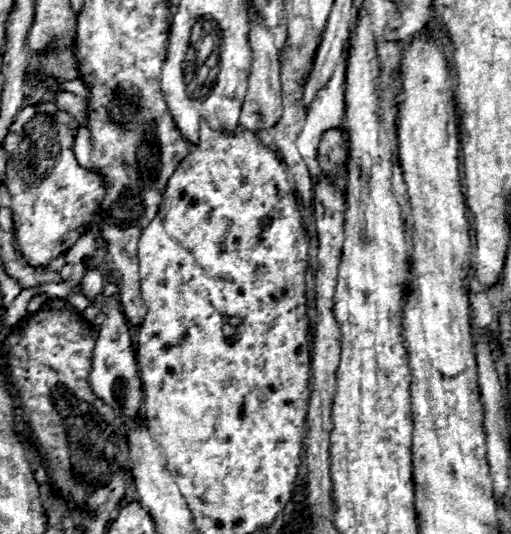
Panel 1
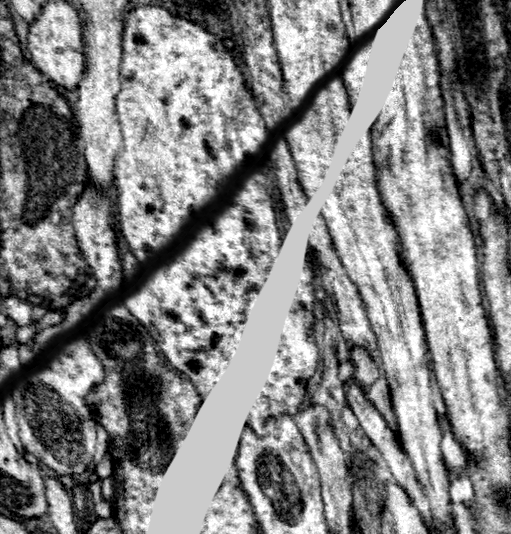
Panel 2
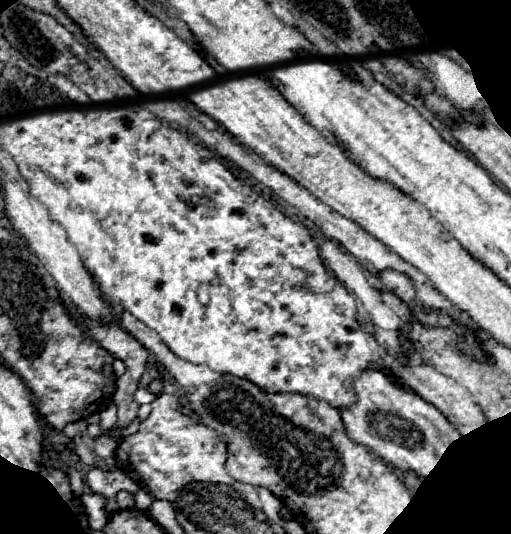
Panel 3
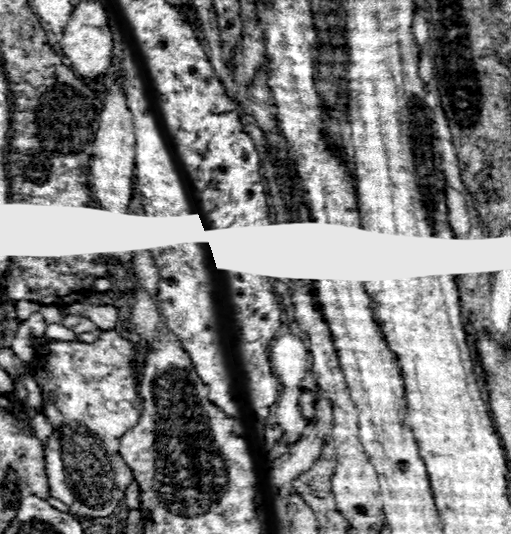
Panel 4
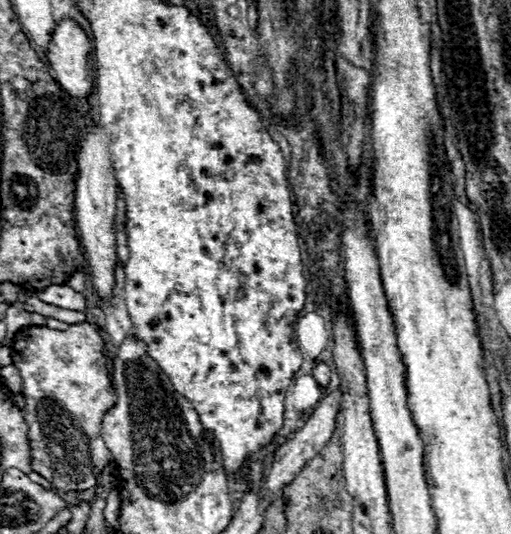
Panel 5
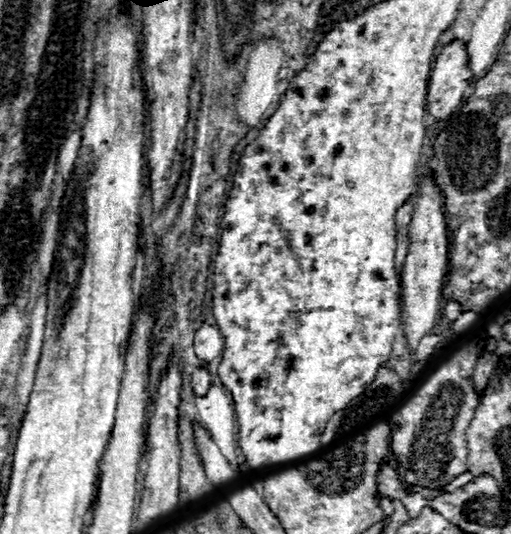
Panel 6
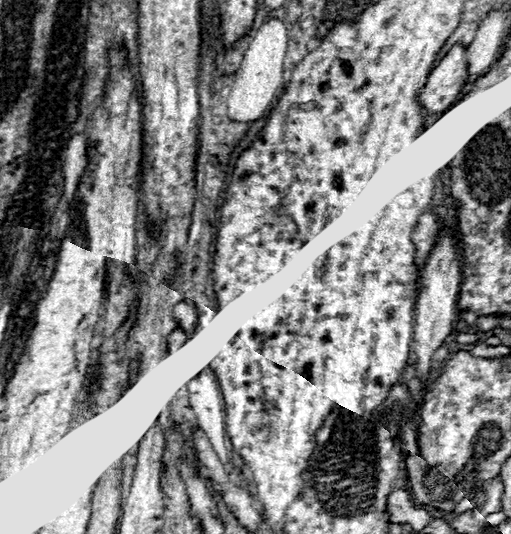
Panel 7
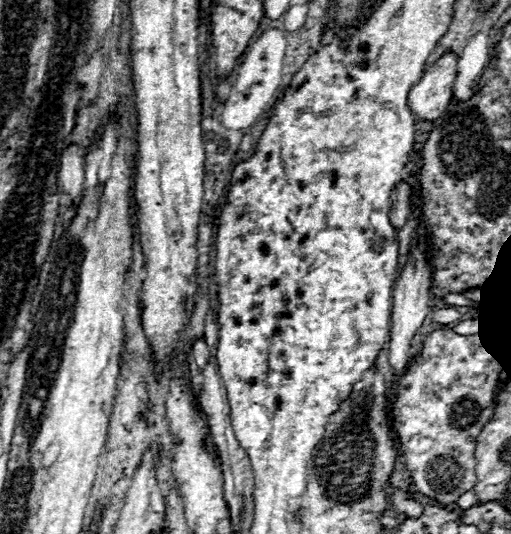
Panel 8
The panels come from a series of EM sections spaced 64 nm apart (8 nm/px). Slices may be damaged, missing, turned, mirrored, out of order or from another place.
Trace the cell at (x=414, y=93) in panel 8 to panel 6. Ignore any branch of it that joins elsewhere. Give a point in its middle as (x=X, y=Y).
(x=447, y=83)

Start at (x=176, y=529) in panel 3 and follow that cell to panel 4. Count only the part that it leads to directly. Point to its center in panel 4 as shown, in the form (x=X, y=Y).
(x=42, y=428)

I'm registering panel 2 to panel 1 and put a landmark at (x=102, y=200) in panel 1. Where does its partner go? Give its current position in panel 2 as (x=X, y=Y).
(x=99, y=352)

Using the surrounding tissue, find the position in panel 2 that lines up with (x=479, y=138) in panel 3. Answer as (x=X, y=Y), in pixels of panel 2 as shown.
(x=507, y=315)

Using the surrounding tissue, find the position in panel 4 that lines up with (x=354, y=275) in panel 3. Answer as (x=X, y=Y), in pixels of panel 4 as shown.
(x=297, y=370)

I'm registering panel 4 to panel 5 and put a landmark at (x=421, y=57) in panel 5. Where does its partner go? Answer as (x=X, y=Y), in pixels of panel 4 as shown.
(x=402, y=49)

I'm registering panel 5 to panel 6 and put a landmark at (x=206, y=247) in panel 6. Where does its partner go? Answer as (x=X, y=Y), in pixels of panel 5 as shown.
(x=310, y=241)

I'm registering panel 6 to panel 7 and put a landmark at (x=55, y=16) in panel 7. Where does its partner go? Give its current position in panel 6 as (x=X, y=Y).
(x=55, y=24)

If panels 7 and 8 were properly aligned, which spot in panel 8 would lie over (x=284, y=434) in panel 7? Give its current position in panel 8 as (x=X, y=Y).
(x=284, y=427)

